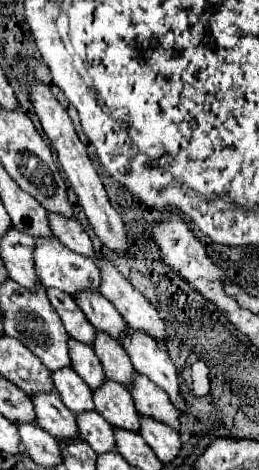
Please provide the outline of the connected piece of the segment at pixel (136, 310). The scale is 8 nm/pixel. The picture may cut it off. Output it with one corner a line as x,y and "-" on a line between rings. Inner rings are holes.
97,256
97,264
101,264
99,292
109,302
113,302
125,322
133,330
145,332
157,342
167,342
167,326
151,302
141,292
137,292
133,284
117,272
113,262
105,260
105,256

